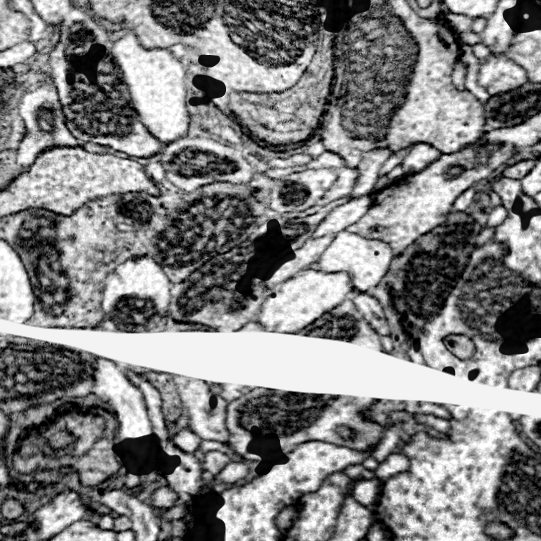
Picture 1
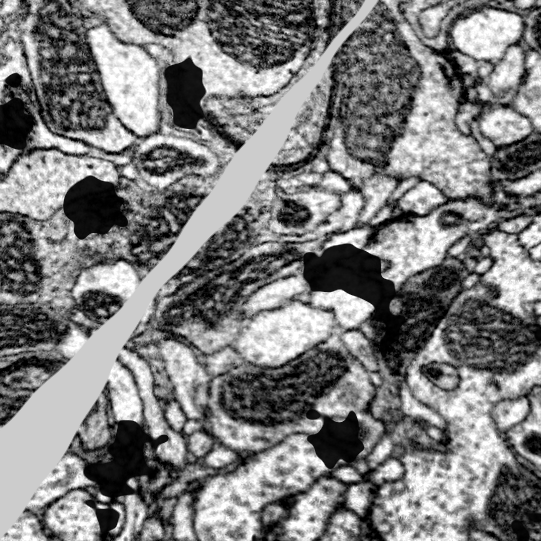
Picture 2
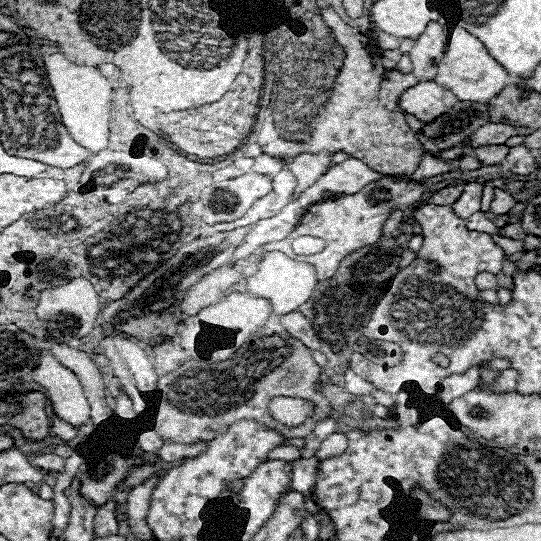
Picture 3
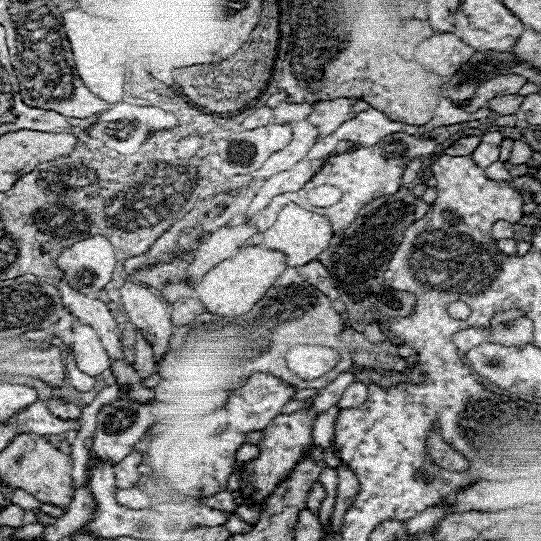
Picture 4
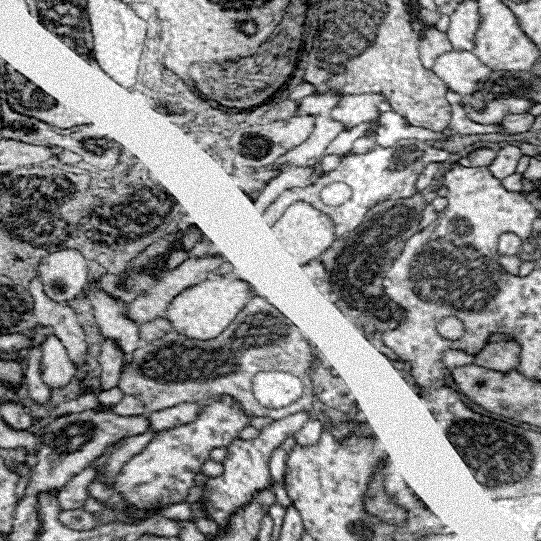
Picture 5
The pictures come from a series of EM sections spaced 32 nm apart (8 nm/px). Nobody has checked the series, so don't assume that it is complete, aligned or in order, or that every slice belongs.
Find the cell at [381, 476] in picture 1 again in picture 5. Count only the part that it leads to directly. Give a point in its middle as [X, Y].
[311, 433]

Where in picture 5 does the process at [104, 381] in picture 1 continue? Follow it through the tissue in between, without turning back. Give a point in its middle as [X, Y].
[55, 370]

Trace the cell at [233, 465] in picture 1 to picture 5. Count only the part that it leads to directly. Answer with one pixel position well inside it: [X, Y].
[181, 415]

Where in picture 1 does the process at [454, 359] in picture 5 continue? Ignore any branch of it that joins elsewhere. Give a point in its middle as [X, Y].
[523, 383]

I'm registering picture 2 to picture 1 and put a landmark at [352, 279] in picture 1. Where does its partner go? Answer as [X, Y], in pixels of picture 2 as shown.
[341, 314]

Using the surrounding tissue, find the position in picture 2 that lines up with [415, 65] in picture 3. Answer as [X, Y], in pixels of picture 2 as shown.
[493, 92]

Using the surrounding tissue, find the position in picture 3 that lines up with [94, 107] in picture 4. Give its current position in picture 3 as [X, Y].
[78, 154]

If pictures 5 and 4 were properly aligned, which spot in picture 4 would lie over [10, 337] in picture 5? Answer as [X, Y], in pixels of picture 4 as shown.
[43, 333]

